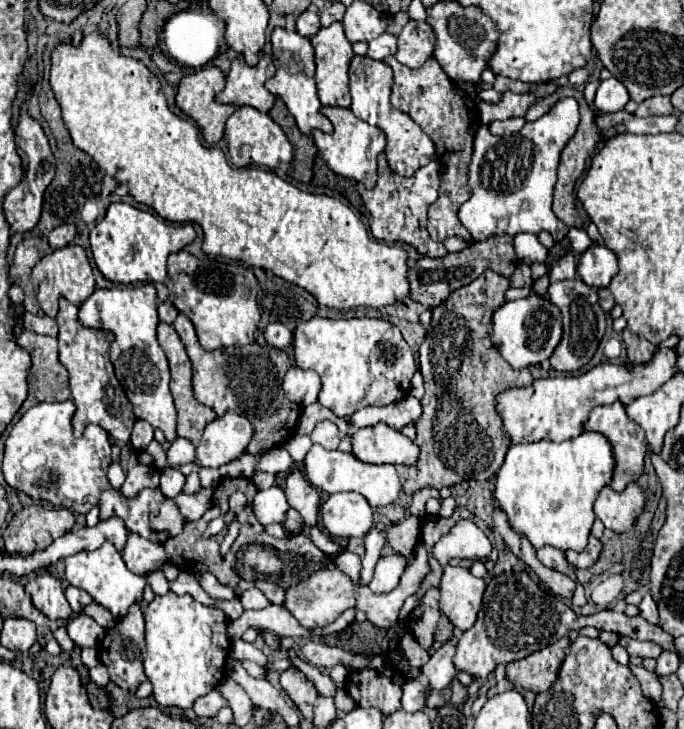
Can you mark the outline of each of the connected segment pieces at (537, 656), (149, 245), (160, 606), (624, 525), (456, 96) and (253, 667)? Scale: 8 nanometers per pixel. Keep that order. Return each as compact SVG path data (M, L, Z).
M558 639L556 643L540 649L520 661L512 661L506 665L506 677L512 685L524 687L530 691L546 691L556 675L566 651L570 647L570 639Z
M112 203L100 223L90 231L90 249L96 267L100 273L112 281L122 285L134 283L162 283L168 277L166 259L170 253L182 251L196 237L192 225L174 225L158 221L152 213L140 211L126 203Z
M166 593L154 597L154 601L144 609L144 619L148 645L144 671L154 685L154 699L162 707L192 709L196 699L210 693L226 675L224 661L230 651L226 615L220 609L194 601L190 595L178 597Z
M632 481L622 493L604 487L594 503L594 513L606 525L606 529L626 533L636 523L644 505L646 505L644 489L636 481Z
M386 57L384 61L394 71L394 87L392 87L392 99L390 99L392 105L398 111L410 115L424 129L424 133L434 141L436 155L444 165L440 197L428 209L428 217L430 217L428 233L438 241L444 241L450 235L460 235L472 241L468 235L468 229L458 221L456 213L470 195L466 185L466 169L472 157L474 133L480 127L478 105L470 95L458 89L456 83L448 79L448 75L444 75L440 63L436 63L434 57L428 59L426 65L422 65L420 69L408 69L402 63L398 63L394 57Z
M244 661L242 667L248 671L250 677L254 677L254 679L266 679L266 669L262 665L258 665L254 661Z

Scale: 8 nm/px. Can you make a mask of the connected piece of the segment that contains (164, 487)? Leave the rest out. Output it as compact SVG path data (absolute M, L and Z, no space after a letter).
M164 467L164 469L160 471L160 491L162 491L164 495L168 495L170 499L174 499L174 497L182 491L184 479L186 479L186 477L184 477L180 471L176 471L174 467Z

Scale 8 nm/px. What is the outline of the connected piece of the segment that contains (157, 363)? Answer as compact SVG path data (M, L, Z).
M154 285L124 287L124 289L96 289L80 305L78 319L84 327L112 331L116 335L110 347L110 359L116 371L116 379L120 381L130 403L134 405L134 415L138 419L148 421L154 429L160 429L170 443L176 441L178 439L176 409L168 389L170 369L168 369L168 359L156 339L158 311L156 311Z

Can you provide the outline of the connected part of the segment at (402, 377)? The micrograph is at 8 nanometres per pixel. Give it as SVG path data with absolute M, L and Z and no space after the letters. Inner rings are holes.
M312 317L296 327L296 365L320 375L322 391L318 401L324 407L332 409L338 417L344 417L366 405L390 405L410 393L410 379L416 371L416 363L412 363L414 353L402 335L392 335L392 329L394 325L384 319L334 321L322 317Z

